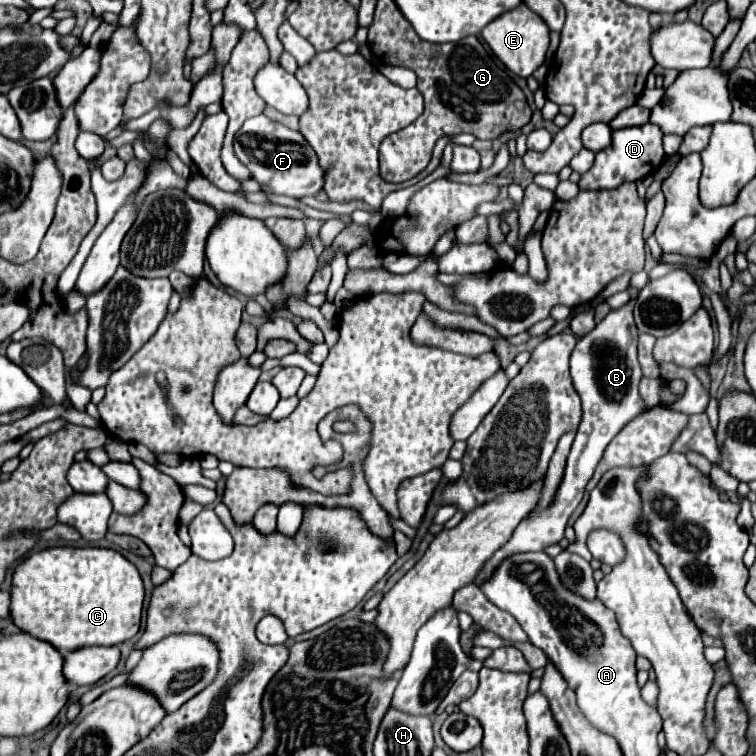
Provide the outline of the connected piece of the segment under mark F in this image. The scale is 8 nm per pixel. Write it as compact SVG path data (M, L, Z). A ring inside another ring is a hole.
M256 115L244 121L234 135L234 153L266 193L302 199L314 197L324 185L324 171L320 169L318 157L302 133L274 123L266 115Z

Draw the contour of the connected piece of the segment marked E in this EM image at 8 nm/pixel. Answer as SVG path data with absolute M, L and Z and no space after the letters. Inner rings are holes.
M524 3L518 9L506 11L504 15L498 15L492 23L488 23L488 27L484 27L484 31L482 31L482 37L490 45L494 55L510 71L514 71L520 77L530 77L542 65L548 43L550 43L546 23L540 19L540 15L530 11Z

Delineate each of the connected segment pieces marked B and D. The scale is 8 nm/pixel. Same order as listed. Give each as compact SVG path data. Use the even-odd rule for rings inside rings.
M634 301L624 305L618 311L610 311L604 321L600 321L588 335L580 337L572 357L570 357L570 375L574 381L574 389L578 391L582 399L582 421L576 433L576 439L572 443L564 477L560 481L560 487L550 503L550 507L544 507L542 511L534 511L528 515L512 533L508 543L500 547L488 563L480 569L480 573L474 579L474 585L480 587L480 583L488 581L496 567L500 563L516 553L530 553L530 551L544 551L548 545L558 543L564 537L564 527L568 523L568 517L578 507L584 495L584 487L594 475L594 469L606 449L606 445L616 437L616 433L630 423L636 415L644 411L644 403L638 395L638 383L642 377L640 363L636 359L636 343L638 343L638 329L634 325L632 317Z
M652 123L614 131L612 143L604 151L596 153L592 171L586 171L580 177L578 187L580 189L616 189L618 185L626 183L626 181L638 181L644 175L656 173L656 169L666 159L666 153L662 149L662 135L664 133L660 131L660 127L656 127Z

